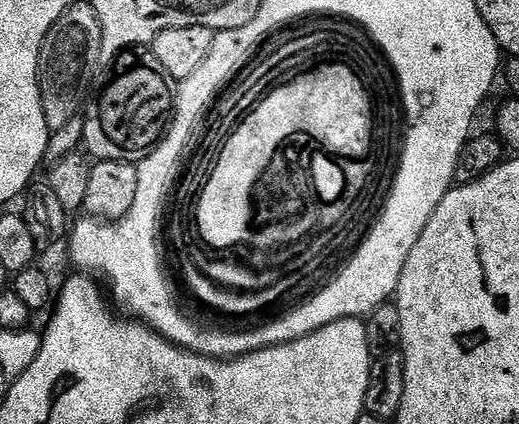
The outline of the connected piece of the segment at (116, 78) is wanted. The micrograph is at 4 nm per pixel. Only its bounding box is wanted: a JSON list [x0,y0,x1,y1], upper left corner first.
[83,48,175,164]

